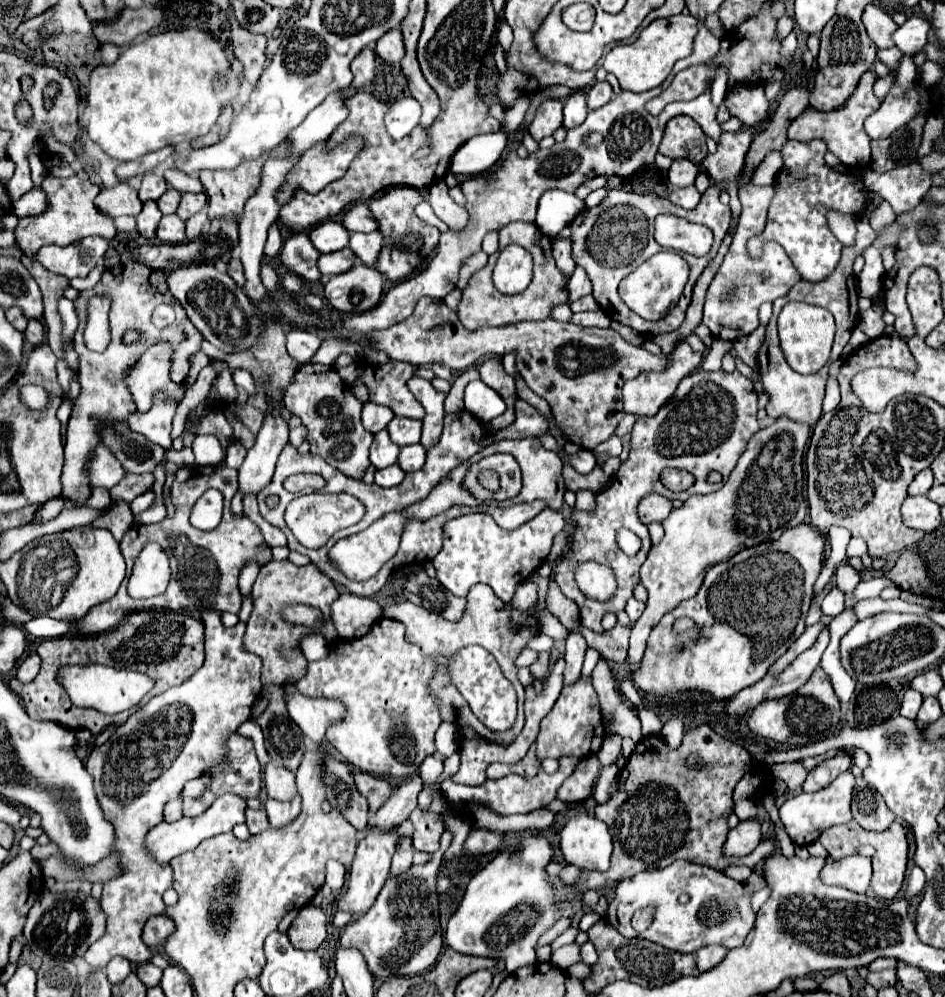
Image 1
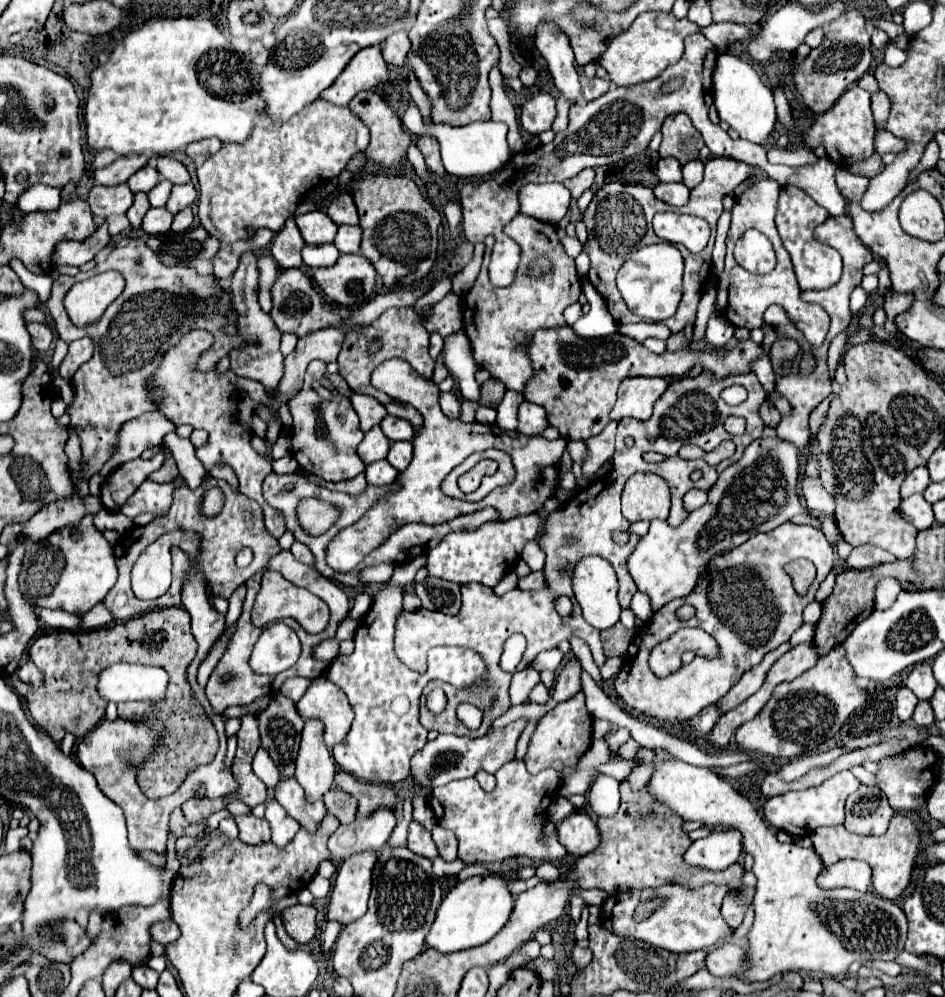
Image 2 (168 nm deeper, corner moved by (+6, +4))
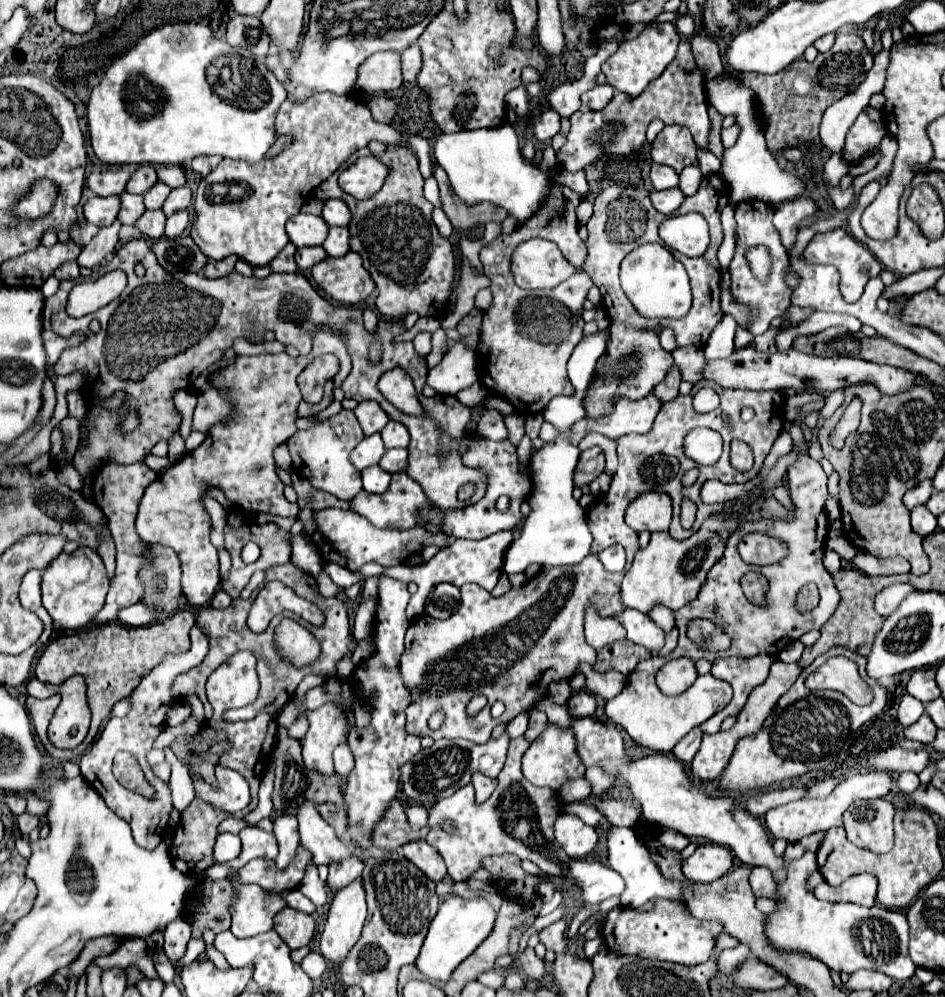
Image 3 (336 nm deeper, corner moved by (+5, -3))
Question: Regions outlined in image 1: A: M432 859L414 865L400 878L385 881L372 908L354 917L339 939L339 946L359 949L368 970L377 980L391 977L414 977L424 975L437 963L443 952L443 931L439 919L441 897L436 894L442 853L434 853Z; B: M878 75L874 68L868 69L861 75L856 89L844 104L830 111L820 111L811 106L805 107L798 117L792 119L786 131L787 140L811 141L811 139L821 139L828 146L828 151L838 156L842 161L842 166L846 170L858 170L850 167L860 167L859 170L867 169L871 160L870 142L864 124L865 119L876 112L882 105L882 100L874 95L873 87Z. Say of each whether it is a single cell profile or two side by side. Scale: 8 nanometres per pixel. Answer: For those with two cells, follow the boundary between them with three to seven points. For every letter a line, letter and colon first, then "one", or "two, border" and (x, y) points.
A: one
B: one

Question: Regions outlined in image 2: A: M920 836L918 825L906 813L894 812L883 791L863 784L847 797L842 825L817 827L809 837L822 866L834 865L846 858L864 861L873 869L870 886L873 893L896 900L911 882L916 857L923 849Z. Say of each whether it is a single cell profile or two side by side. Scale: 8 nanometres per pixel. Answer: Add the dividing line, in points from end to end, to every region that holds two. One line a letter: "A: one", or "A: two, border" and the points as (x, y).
A: two, border (895, 812), (890, 817), (886, 831), (880, 835), (856, 834), (848, 830), (843, 823)

